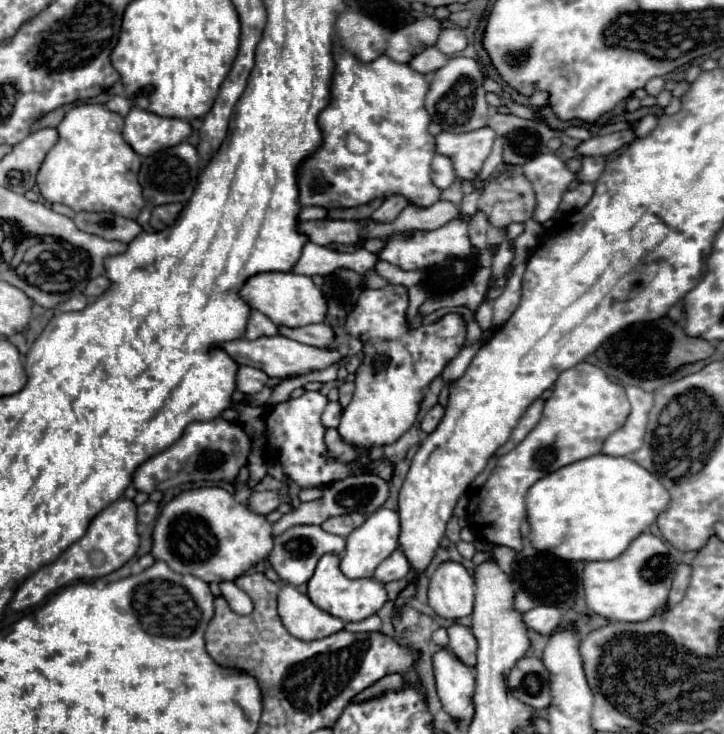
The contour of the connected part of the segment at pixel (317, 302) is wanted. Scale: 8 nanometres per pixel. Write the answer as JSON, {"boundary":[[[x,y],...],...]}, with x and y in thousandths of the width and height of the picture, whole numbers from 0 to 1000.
{"boundary":[[[359,371],[348,379],[340,379],[331,392],[331,406],[345,420],[367,428],[381,444],[423,444],[434,439],[448,439],[450,409],[445,398],[434,390],[431,379],[414,376],[406,371]]]}

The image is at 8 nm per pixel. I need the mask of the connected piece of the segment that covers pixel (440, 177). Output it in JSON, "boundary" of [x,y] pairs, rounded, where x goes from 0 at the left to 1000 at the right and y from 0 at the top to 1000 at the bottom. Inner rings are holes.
{"boundary":[[[602,210],[599,218],[597,218],[597,248],[599,248],[608,259],[613,259],[613,256],[619,256],[627,245],[630,245],[630,237],[627,237],[624,221],[622,221],[616,213]]]}

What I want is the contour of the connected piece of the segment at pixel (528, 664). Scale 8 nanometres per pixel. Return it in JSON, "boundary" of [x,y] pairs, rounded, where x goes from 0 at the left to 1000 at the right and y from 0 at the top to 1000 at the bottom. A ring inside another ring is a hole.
{"boundary":[[[718,896],[718,902],[713,902],[713,907],[699,918],[696,932],[710,951],[724,956],[724,962],[735,962],[746,970],[760,959],[757,916],[743,896]]]}

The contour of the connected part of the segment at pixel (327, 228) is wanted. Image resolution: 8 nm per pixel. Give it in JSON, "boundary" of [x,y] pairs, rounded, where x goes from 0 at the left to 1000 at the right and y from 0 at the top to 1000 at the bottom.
{"boundary":[[[436,300],[417,302],[412,308],[412,319],[420,319],[428,330],[453,335],[456,330],[467,332],[492,332],[500,305],[492,302],[464,302],[464,300]]]}

